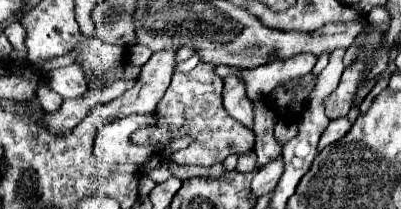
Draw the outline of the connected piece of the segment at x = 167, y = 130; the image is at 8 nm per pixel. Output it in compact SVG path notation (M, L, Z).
M200 62L194 70L182 74L176 72L172 84L168 86L162 102L158 104L158 126L150 130L138 130L134 140L148 146L168 146L170 142L192 136L194 142L180 152L174 152L170 158L178 164L196 164L196 166L214 166L224 162L230 154L250 152L256 144L254 130L246 128L238 120L230 118L222 106L222 78L214 74L214 66Z

